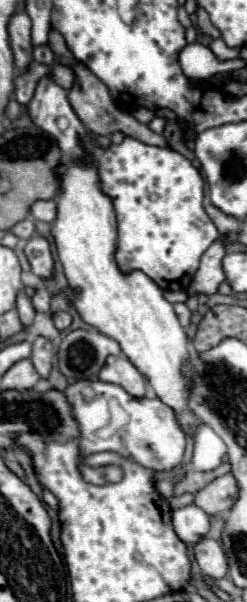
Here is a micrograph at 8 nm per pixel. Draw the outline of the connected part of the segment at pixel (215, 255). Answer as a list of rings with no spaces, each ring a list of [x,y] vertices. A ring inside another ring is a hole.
[[[214,241],[206,253],[202,255],[200,267],[188,287],[188,293],[196,295],[214,295],[224,281],[224,271],[222,271],[222,257],[224,257],[224,243]]]

